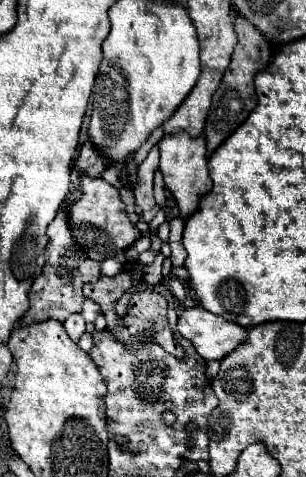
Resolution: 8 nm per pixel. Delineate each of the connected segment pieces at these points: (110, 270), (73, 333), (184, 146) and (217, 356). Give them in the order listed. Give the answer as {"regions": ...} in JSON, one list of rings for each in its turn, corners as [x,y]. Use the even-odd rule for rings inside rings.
{"regions":[[[[125,252],[121,256],[117,254],[117,256],[109,258],[109,260],[105,260],[101,264],[101,270],[103,270],[103,274],[119,274],[123,270],[123,266],[125,266]]],[[[71,314],[65,322],[63,322],[63,328],[65,332],[69,332],[69,338],[73,342],[77,342],[81,338],[81,334],[85,332],[85,320],[81,314]]],[[[179,132],[177,136],[165,136],[159,142],[159,152],[161,152],[161,164],[159,170],[163,174],[165,188],[175,196],[177,208],[179,208],[179,218],[187,222],[199,208],[201,198],[211,190],[211,178],[207,170],[207,148],[203,136],[191,138],[187,132]]],[[[199,306],[183,310],[177,330],[193,342],[203,360],[223,360],[227,352],[233,352],[247,338],[247,330],[243,326],[227,322]]]]}

